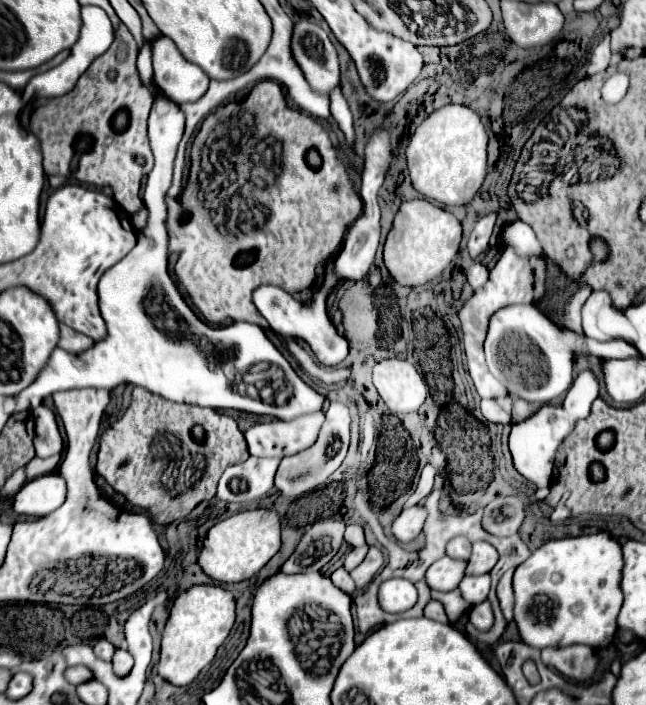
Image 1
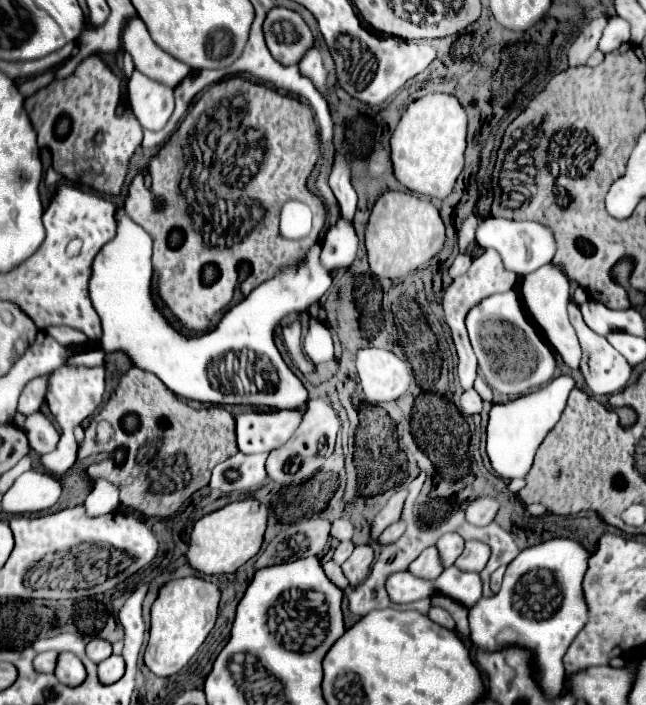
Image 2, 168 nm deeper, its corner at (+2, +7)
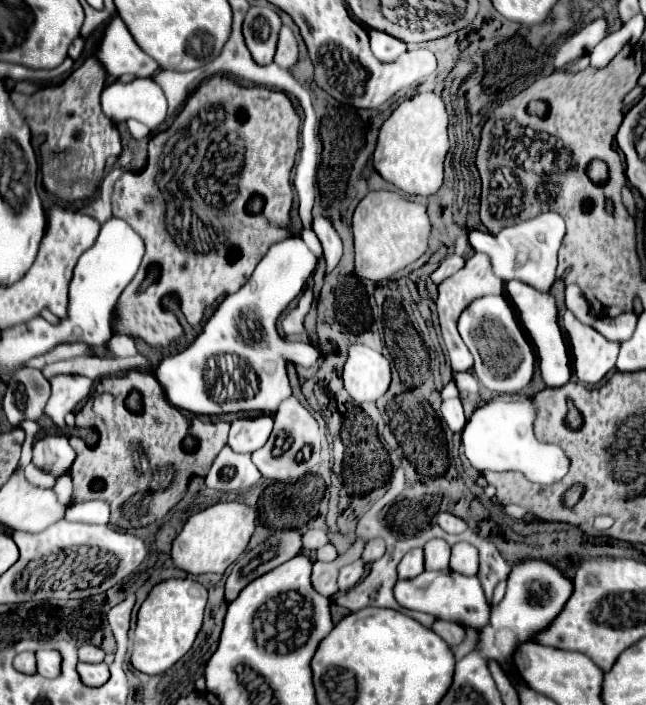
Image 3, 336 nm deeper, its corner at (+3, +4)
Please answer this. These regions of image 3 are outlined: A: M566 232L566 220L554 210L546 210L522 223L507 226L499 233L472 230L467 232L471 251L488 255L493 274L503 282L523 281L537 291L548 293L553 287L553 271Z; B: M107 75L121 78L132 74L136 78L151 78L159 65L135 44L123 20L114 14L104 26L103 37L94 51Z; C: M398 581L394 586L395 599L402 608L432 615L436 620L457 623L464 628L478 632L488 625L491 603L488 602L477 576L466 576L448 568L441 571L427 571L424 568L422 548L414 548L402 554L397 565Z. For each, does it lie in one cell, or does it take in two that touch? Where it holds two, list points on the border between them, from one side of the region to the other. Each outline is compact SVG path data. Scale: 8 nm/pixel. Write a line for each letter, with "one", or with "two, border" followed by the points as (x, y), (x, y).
A: one
B: one
C: two, border (426, 570), (412, 578), (398, 580)

